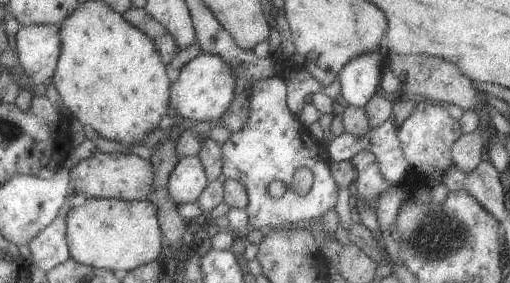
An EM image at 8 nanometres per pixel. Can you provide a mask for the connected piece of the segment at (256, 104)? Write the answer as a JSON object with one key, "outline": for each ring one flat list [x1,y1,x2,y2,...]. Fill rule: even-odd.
{"outline":[[285,76,271,77,257,81,254,85,254,93,251,101,251,114,245,128,235,131,222,144,224,158,224,176,227,179,238,179,247,188,250,196,248,211,250,214,250,228,259,231,269,231,276,228,291,226,307,226,315,218,321,220,323,214,329,209,335,209,339,200,340,185,332,173,332,158,319,139,309,132,309,128,295,116,292,108,288,105,288,82],[300,168,308,168,314,172,314,185,311,192,306,195,299,194,294,189,294,176],[280,180,287,189,280,198,269,194,269,184]]}

